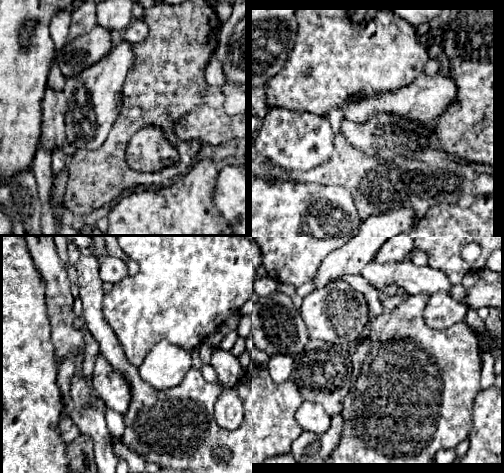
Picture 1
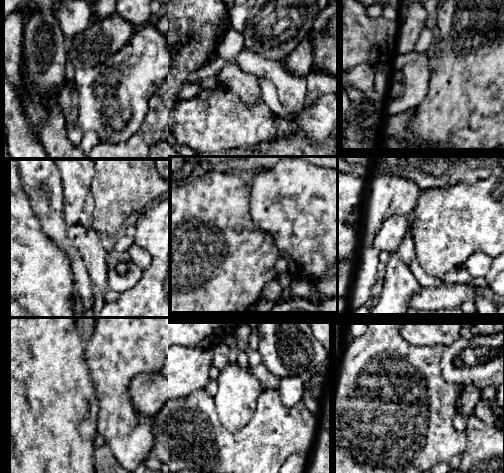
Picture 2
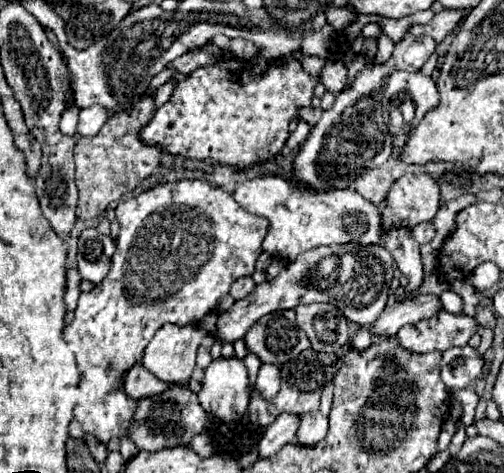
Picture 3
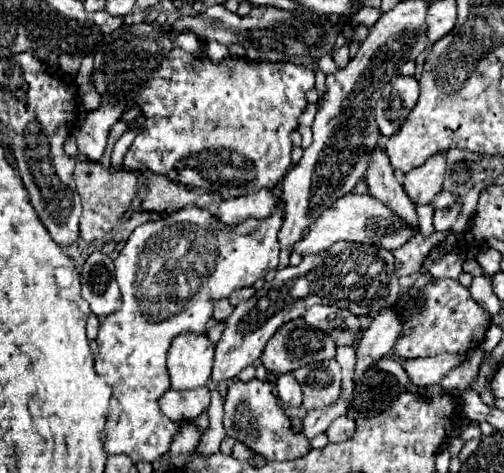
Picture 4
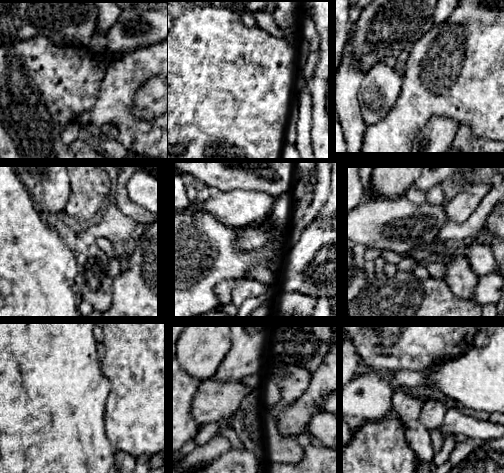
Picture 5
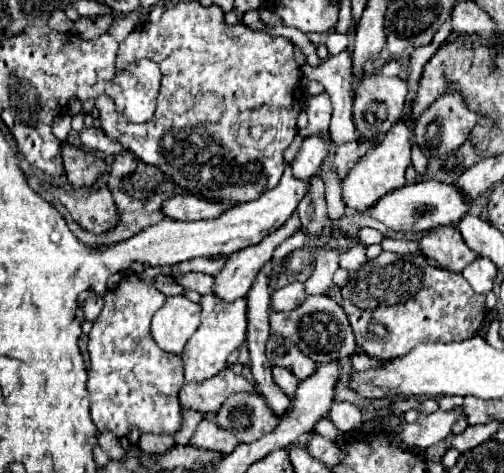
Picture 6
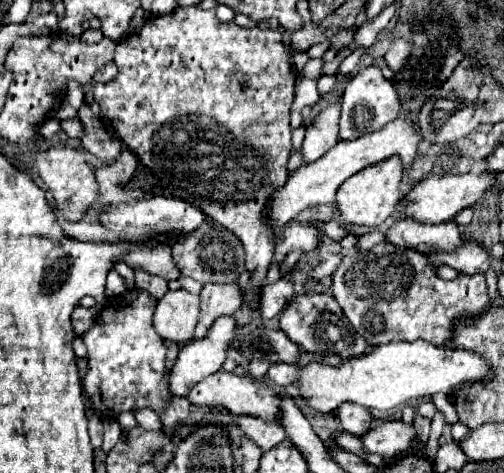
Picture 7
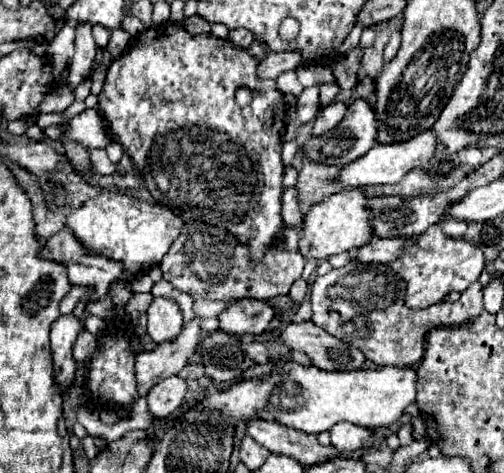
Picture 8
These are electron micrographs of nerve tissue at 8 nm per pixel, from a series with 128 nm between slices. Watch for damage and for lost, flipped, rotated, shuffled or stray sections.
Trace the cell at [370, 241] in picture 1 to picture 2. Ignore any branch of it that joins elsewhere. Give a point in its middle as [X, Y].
[383, 196]

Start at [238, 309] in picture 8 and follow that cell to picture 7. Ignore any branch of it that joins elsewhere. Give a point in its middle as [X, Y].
[273, 300]

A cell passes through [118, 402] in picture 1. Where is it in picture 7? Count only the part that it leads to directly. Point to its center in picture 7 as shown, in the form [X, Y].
[223, 391]

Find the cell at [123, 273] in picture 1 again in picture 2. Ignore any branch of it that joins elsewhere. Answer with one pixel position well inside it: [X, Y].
[123, 273]

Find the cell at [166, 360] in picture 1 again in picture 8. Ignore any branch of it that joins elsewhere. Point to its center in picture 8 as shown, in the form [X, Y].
[164, 317]

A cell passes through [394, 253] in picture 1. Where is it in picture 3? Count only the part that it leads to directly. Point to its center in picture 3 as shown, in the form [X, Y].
[423, 234]

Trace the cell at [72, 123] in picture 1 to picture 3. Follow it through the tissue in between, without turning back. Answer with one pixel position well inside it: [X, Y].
[114, 73]

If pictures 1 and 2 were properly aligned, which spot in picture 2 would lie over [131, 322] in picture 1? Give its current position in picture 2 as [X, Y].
[149, 327]

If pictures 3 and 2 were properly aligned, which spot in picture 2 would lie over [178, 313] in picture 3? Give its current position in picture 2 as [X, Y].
[190, 328]

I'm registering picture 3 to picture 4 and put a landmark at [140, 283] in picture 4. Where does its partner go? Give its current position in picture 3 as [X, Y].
[130, 259]

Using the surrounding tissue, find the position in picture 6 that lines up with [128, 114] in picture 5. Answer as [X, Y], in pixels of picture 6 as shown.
[121, 112]

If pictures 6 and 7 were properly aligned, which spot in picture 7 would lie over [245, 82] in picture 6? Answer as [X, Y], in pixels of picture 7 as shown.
[245, 82]

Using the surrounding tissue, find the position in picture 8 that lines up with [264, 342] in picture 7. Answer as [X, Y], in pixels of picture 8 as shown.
[253, 358]

